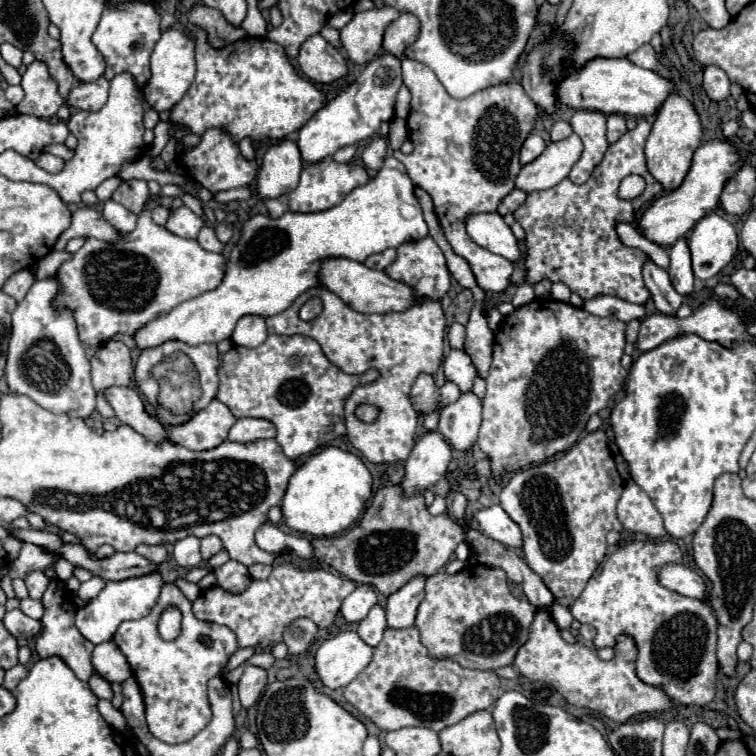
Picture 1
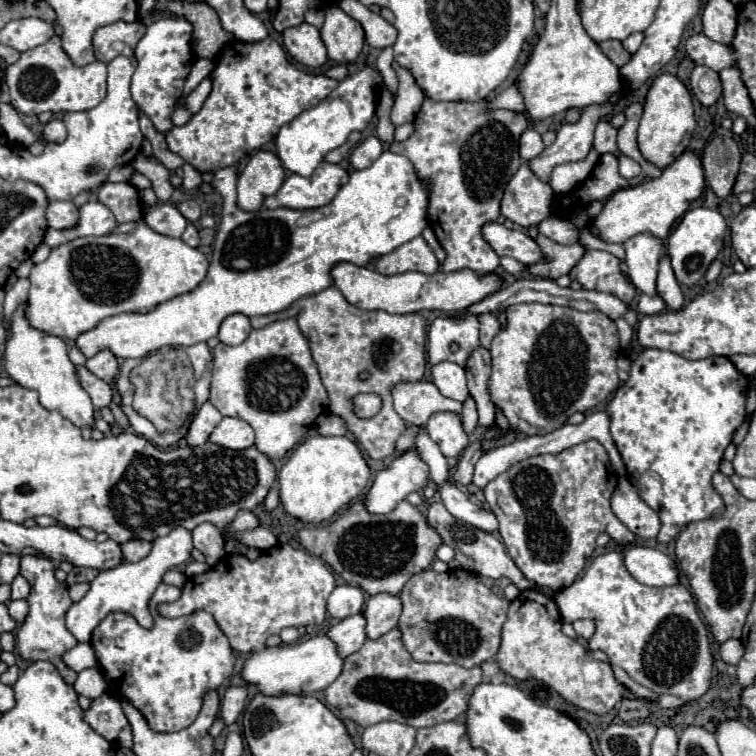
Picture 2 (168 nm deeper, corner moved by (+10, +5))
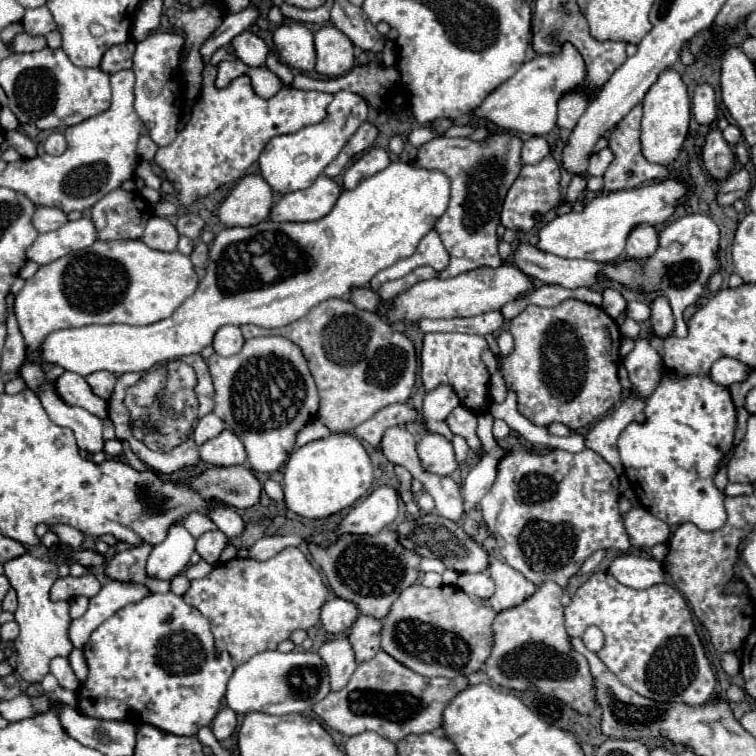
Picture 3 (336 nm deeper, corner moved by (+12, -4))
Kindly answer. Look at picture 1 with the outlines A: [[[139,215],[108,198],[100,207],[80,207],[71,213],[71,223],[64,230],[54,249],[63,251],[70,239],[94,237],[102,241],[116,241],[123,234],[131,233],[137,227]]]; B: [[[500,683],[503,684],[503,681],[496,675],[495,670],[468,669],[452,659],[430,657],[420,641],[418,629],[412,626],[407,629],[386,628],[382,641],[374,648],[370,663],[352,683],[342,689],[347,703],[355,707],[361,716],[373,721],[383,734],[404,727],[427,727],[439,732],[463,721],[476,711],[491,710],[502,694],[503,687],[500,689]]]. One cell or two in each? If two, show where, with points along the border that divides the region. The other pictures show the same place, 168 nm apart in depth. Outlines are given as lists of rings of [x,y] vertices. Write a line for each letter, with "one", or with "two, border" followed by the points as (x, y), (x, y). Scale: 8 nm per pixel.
A: two, border (99, 207), (101, 216), (122, 234)
B: one

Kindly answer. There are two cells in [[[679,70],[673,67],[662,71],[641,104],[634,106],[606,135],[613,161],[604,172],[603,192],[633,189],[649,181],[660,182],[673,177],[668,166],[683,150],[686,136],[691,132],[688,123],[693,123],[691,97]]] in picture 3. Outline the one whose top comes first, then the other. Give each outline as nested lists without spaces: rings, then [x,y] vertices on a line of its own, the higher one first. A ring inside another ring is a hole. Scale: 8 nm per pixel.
[[[673,67],[662,71],[641,102],[643,105],[641,151],[647,161],[664,166],[669,166],[678,158],[683,150],[686,136],[691,132],[691,129],[688,129],[688,123],[693,123],[691,97],[686,81],[679,70]]]
[[[643,105],[634,106],[620,122],[610,130],[606,138],[607,148],[613,153],[613,161],[607,167],[603,176],[603,192],[619,191],[622,189],[633,189],[641,187],[647,182],[660,182],[673,177],[668,166],[659,165],[647,161],[641,151],[641,119],[643,116]]]

